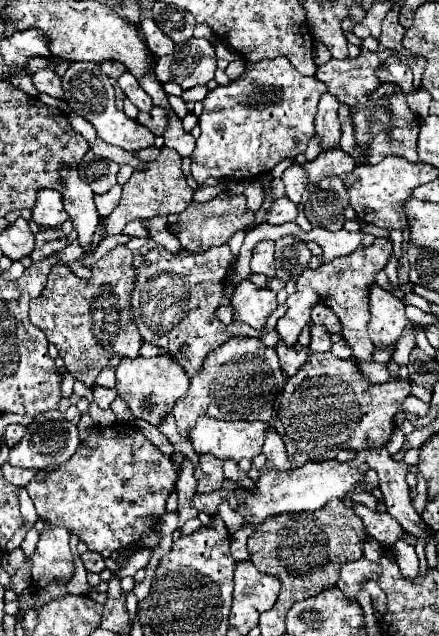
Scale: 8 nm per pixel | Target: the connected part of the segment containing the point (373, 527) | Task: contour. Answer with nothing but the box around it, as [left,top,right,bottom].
[353,504,417,546]

